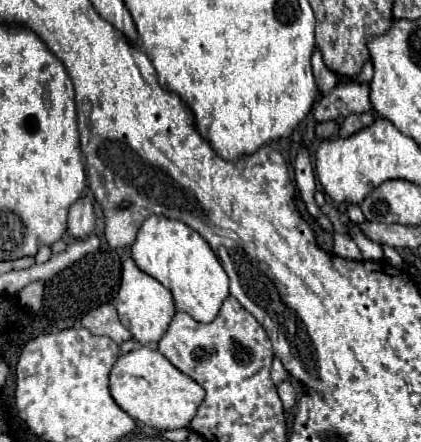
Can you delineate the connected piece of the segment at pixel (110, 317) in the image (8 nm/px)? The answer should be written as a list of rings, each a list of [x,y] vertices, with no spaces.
[[[103,304],[95,310],[91,310],[87,316],[83,316],[81,324],[91,330],[93,334],[103,334],[109,336],[111,340],[115,340],[117,344],[131,340],[131,332],[119,322],[117,318],[117,310],[111,304]]]

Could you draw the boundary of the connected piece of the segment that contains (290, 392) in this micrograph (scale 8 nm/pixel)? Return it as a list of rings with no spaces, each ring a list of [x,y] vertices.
[[[281,382],[281,384],[277,386],[277,392],[279,392],[279,398],[281,398],[281,402],[283,402],[285,414],[289,414],[291,408],[293,408],[293,404],[295,404],[295,390],[293,390],[293,386],[291,386],[289,382]]]

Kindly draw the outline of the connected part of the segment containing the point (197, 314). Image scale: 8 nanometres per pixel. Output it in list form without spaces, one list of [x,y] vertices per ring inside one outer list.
[[[149,216],[137,232],[131,246],[131,258],[145,274],[153,276],[171,290],[179,312],[189,314],[197,322],[211,322],[217,316],[223,300],[229,296],[229,278],[217,256],[193,228],[179,220]]]

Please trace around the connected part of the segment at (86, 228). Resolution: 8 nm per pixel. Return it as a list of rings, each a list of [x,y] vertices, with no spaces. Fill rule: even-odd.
[[[79,198],[69,208],[69,220],[67,220],[67,234],[73,238],[85,238],[95,228],[95,214],[93,204],[89,198]]]

